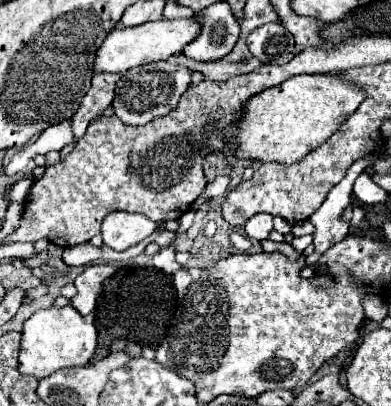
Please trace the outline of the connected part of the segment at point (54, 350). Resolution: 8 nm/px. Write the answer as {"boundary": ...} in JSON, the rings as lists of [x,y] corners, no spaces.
{"boundary":[[[70,305],[50,307],[44,311],[36,311],[26,323],[22,331],[22,347],[18,369],[24,375],[32,375],[36,379],[50,377],[54,371],[64,367],[88,365],[98,345],[98,331],[92,315],[80,315]]]}

